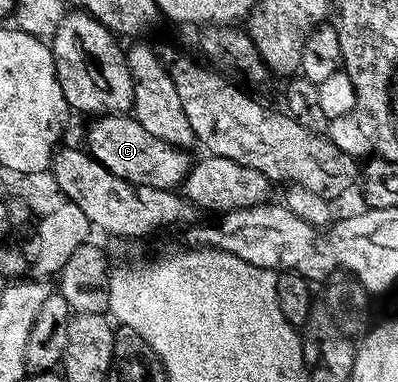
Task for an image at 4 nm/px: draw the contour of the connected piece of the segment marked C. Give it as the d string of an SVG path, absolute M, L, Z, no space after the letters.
M127 113L106 114L95 119L88 130L86 149L102 168L122 176L135 186L149 186L163 190L176 190L184 181L190 169L189 151L179 146L163 142L150 135L138 120Z

